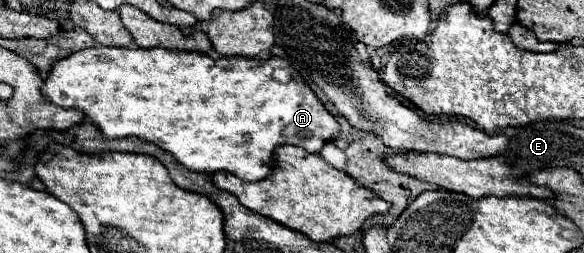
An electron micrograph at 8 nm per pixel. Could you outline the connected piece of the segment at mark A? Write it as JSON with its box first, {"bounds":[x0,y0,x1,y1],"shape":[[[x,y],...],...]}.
{"bounds":[42,47,338,181],"shape":[[[90,47],[84,51],[76,51],[64,59],[58,59],[52,67],[48,77],[42,83],[42,95],[62,109],[78,109],[82,111],[104,137],[118,139],[118,137],[140,137],[144,141],[150,141],[158,145],[160,149],[172,153],[178,163],[188,167],[196,173],[212,175],[216,171],[228,171],[244,181],[260,181],[270,173],[270,167],[274,163],[274,149],[278,145],[290,143],[298,145],[310,153],[318,153],[326,141],[332,141],[338,135],[338,123],[336,119],[326,111],[326,107],[318,101],[318,97],[312,93],[304,77],[286,61],[280,57],[268,57],[268,59],[246,59],[246,57],[210,57],[204,53],[186,53],[186,51],[168,51],[168,49],[122,49],[122,47]]]}

